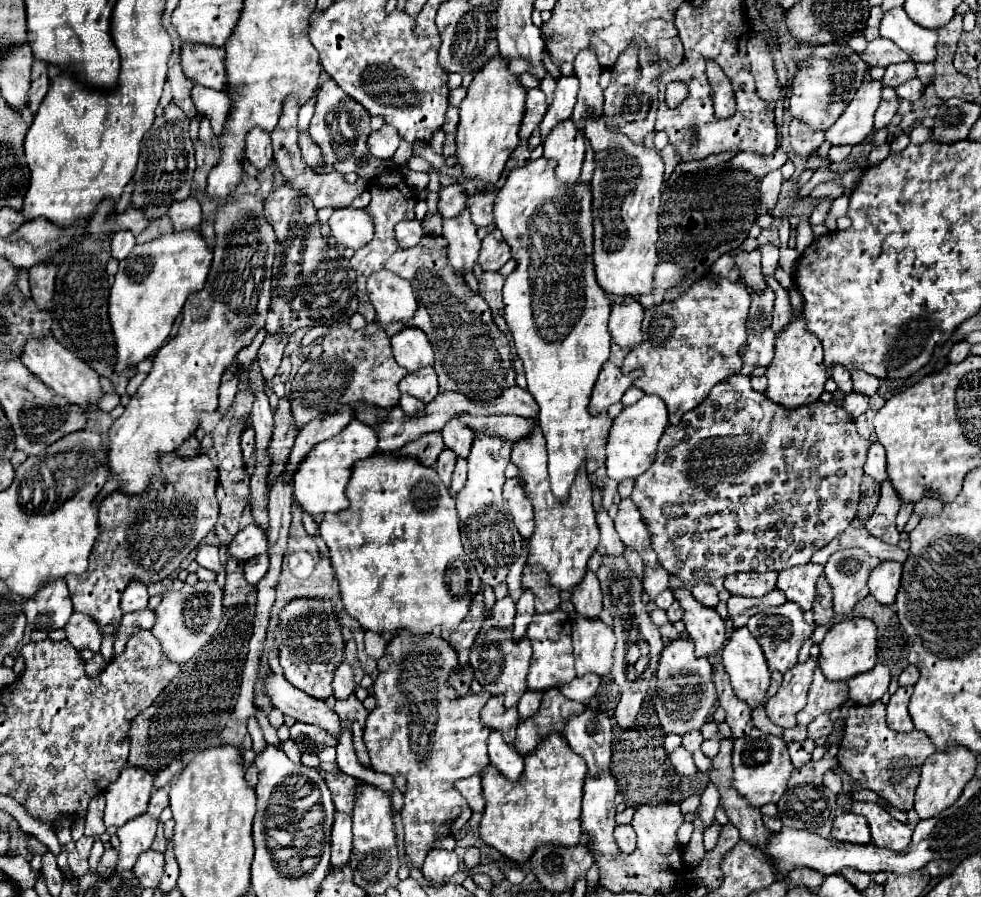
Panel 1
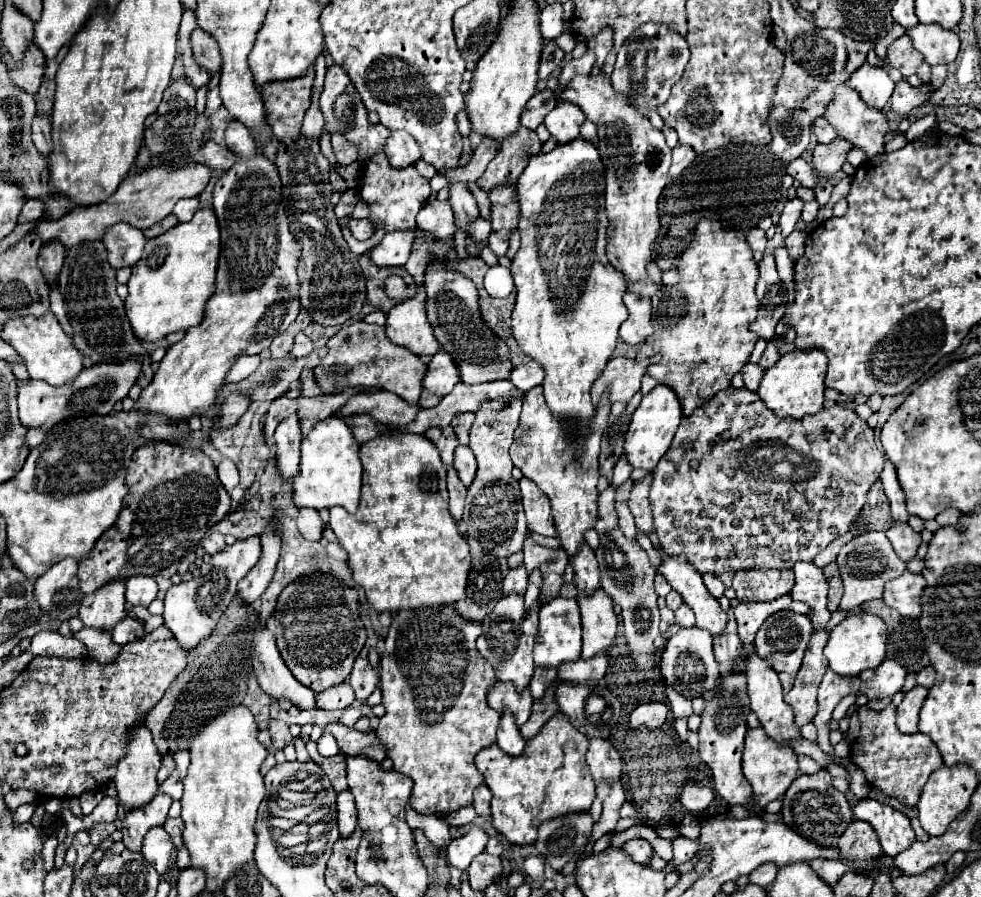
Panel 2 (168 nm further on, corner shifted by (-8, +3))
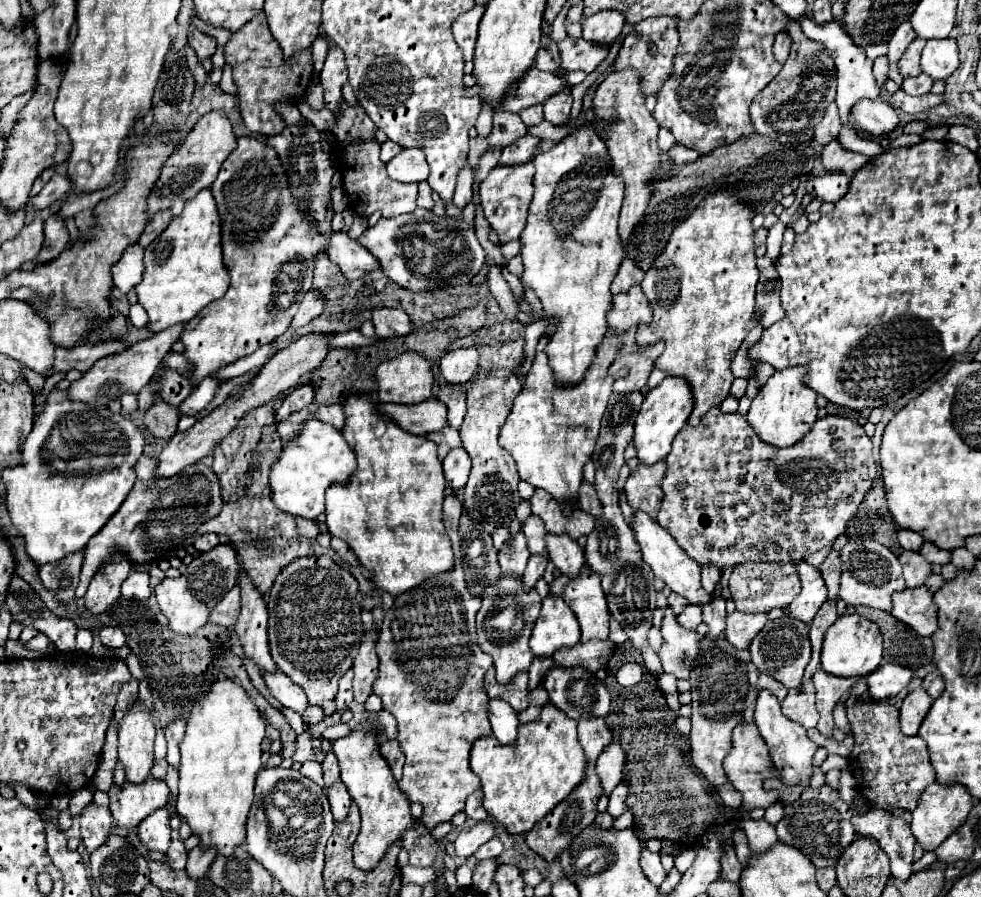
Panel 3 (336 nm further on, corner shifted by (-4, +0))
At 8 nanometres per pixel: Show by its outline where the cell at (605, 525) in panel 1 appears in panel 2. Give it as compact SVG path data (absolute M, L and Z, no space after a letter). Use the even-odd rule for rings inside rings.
M607 487L603 493L599 493L597 507L599 507L599 519L595 523L597 533L611 531L617 527L617 513L615 513L615 487Z

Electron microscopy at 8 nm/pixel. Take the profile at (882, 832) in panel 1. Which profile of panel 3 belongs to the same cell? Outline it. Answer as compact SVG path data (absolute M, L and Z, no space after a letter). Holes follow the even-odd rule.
M853 808L851 822L857 834L871 836L879 842L891 860L891 876L899 880L907 880L911 876L915 838L905 820L881 808L873 808L863 814Z

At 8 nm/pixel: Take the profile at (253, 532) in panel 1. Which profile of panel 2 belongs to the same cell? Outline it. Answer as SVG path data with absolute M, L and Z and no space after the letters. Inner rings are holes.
M257 537L235 541L233 545L225 545L225 549L221 549L217 555L211 555L211 561L201 567L201 573L197 577L193 577L191 581L181 581L167 591L163 613L165 627L175 635L183 649L195 649L197 643L205 641L211 635L217 619L223 615L235 595L237 581L243 579L247 571L259 561L259 555L261 543Z

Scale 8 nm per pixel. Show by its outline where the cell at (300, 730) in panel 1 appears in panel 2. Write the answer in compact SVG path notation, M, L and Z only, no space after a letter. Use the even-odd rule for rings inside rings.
M331 723L327 725L327 729L335 735L339 749L351 755L365 755L369 759L375 761L383 761L387 757L387 751L383 747L383 743L377 739L375 731L355 731L351 727L345 727L341 723Z

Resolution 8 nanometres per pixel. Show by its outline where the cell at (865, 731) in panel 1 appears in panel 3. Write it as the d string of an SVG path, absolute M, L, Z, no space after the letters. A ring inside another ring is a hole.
M855 702L847 708L855 748L849 766L854 771L858 792L867 796L877 808L915 810L923 790L935 780L935 770L929 762L927 744L919 736L905 736L899 730L899 710L883 702Z

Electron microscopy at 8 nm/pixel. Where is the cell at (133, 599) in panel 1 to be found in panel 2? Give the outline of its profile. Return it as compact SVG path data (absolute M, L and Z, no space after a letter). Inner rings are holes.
M133 575L127 579L127 601L131 605L149 607L149 603L157 597L157 583L147 575Z

